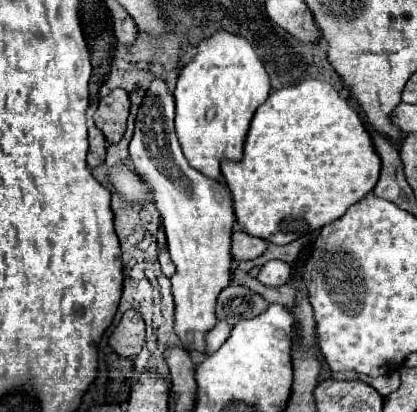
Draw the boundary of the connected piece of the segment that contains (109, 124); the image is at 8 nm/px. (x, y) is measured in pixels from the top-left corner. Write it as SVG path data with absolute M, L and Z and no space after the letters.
M117 88L99 100L93 118L95 126L105 134L109 144L117 144L123 138L129 106L129 96L123 88Z

